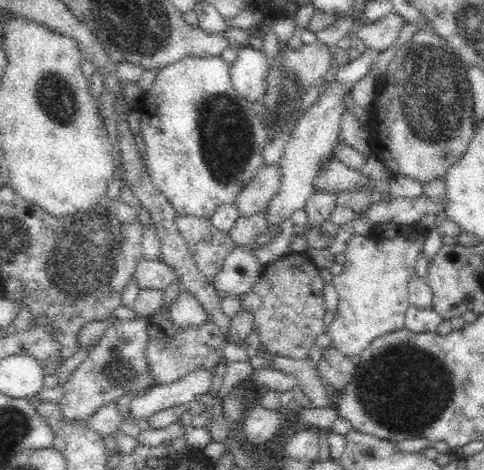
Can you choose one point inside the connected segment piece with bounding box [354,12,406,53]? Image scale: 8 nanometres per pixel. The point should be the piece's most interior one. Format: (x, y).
(377, 36)

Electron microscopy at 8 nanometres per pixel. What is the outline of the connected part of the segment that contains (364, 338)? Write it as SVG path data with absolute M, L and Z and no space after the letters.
M406 226L398 233L398 236L390 240L382 237L382 233L379 231L375 231L373 234L364 234L358 231L352 235L346 250L341 255L343 260L341 263L345 262L346 268L344 268L344 272L335 276L333 281L336 293L340 296L340 308L338 308L334 322L328 328L333 348L336 348L344 357L358 362L366 352L366 348L370 348L370 344L374 340L378 340L390 332L406 330L406 316L411 308L408 283L415 274L415 265L419 254L423 252L423 246L424 236L416 236L409 226Z

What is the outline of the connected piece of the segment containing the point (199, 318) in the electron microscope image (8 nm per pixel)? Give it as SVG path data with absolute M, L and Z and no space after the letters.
M182 291L172 304L170 321L177 330L196 330L207 322L205 310L194 294Z

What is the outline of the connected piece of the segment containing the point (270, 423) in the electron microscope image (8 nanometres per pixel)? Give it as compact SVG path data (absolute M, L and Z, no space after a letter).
M252 405L246 414L240 430L243 440L262 444L276 440L281 435L281 414L278 411L265 410L260 405Z

